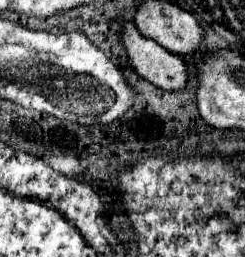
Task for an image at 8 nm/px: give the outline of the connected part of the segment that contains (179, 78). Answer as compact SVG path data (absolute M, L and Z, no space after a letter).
M134 23L124 27L122 43L128 51L128 63L152 85L164 91L182 91L188 85L188 63L156 41L142 37Z

